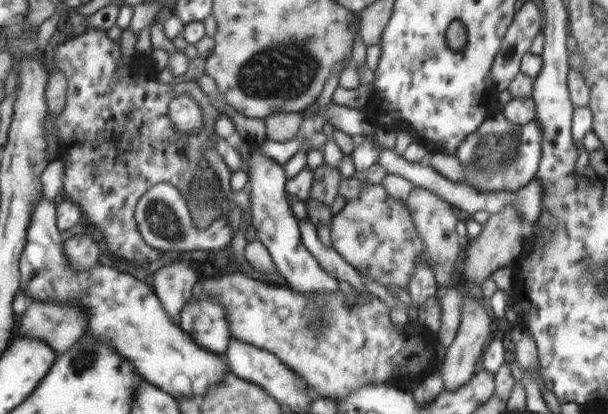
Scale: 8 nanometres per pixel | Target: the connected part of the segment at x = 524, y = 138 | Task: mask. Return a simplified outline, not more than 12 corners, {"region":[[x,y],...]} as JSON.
{"region":[[502,112],[453,152],[464,183],[517,191],[536,174],[541,127]]}

